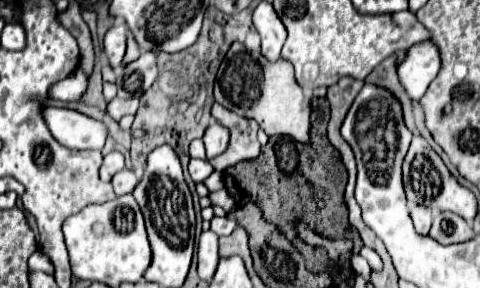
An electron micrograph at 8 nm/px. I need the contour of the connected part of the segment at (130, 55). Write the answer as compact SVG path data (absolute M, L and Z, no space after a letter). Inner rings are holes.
M128 33L128 40L127 40L127 51L124 56L123 65L126 63L130 63L136 60L140 55L140 48L136 43L136 39L134 39L134 35L132 33Z

